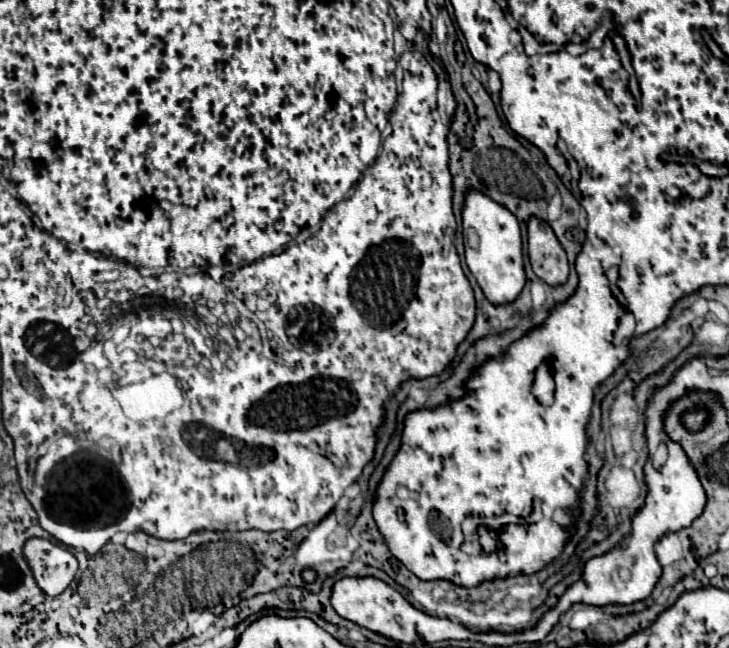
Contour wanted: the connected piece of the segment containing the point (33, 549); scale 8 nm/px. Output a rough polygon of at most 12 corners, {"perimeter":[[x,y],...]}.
{"perimeter":[[33,537],[23,553],[37,585],[59,595],[79,563],[69,549]]}

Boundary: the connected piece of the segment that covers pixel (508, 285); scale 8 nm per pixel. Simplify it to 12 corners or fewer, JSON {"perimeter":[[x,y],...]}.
{"perimeter":[[483,193],[463,209],[467,267],[493,305],[525,287],[515,217]]}

